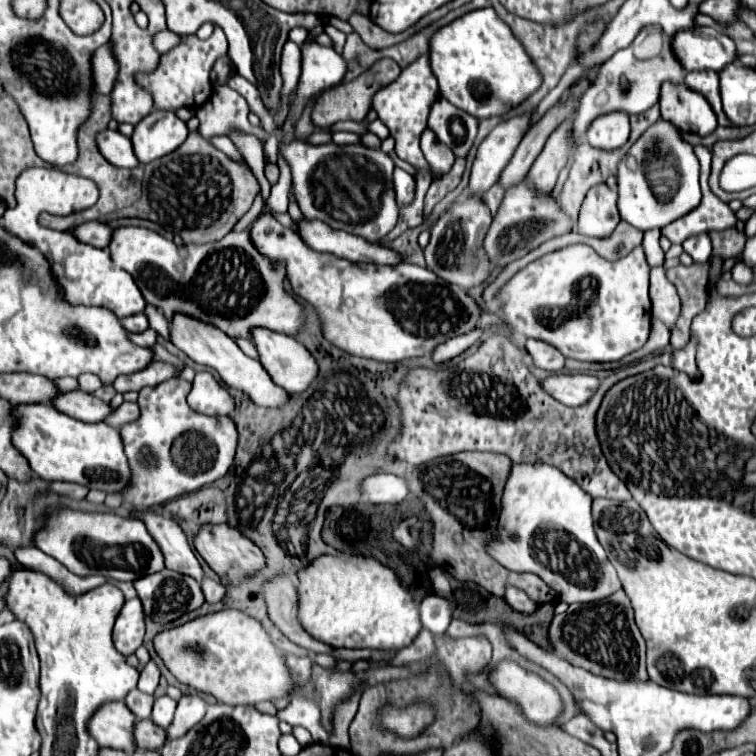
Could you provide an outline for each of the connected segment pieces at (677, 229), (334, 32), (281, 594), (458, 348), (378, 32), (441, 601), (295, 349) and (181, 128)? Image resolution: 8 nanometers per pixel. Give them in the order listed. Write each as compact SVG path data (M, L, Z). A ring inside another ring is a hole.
M695 146L693 150L701 162L703 200L685 218L679 218L677 222L673 222L661 230L661 234L667 236L673 244L681 244L683 240L687 240L693 234L701 234L701 232L709 232L709 230L727 230L727 228L735 228L735 224L737 224L735 212L725 202L721 202L707 186L709 166L711 166L712 161L709 148L707 146Z
M325 26L325 32L329 34L329 38L331 38L331 42L333 42L333 48L335 48L337 52L341 52L343 46L345 46L345 34L343 34L341 30L333 28L333 26Z
M279 576L277 580L263 586L263 596L269 608L269 618L277 624L277 628L297 646L313 652L313 654L333 654L333 648L315 640L311 634L307 634L297 618L299 610L299 598L297 588L287 576Z
M481 328L473 330L471 334L447 340L443 346L437 346L437 350L433 352L433 362L435 364L445 364L447 360L451 360L455 356L461 356L465 350L469 350L479 340L479 336L481 336Z
M355 12L353 14L353 30L361 36L361 40L373 48L373 50L381 50L381 48L389 48L395 46L407 38L411 38L411 34L389 34L385 30L381 30L379 26L375 26L373 22L367 20L367 16Z
M427 596L421 602L419 612L421 612L423 628L431 630L435 636L443 636L451 624L451 618L453 618L451 604L443 596Z
M253 328L253 342L255 342L257 350L259 350L259 360L261 360L263 368L269 372L271 380L277 386L285 388L289 394L305 392L311 386L313 378L317 378L317 360L295 338L291 338L287 334L265 330L265 328Z
M153 110L145 120L135 126L131 140L135 156L139 158L139 162L147 164L177 150L187 136L187 124L179 120L173 112Z

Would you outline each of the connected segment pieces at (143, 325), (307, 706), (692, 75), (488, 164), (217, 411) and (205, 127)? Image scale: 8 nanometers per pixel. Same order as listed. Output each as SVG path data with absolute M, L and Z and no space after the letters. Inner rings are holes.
M135 314L135 316L127 316L121 320L123 328L127 332L145 332L149 328L149 322L147 322L147 316L145 314Z
M293 698L283 710L277 712L277 718L291 724L291 726L303 726L305 730L311 732L313 740L319 744L331 744L329 742L329 732L325 730L321 722L321 710L315 700L311 698Z
M689 72L685 76L685 86L703 94L707 98L707 102L711 104L711 108L717 114L717 120L721 126L731 126L731 122L727 120L723 108L721 108L721 96L719 96L719 74L709 72Z
M523 114L491 130L491 134L481 142L477 150L477 156L471 168L471 180L465 194L481 196L499 180L503 166L513 156L517 144L527 132L527 126L529 126L529 114Z
M209 372L195 374L187 402L191 410L205 416L229 416L233 412L233 398Z
M217 86L211 98L197 108L197 118L201 122L199 134L205 140L211 140L215 136L229 136L233 130L239 130L245 134L255 134L259 142L265 142L269 138L269 132L251 126L247 114L249 104L239 92Z

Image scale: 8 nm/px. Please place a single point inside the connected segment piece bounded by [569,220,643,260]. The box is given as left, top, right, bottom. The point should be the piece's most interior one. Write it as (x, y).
(625, 238)

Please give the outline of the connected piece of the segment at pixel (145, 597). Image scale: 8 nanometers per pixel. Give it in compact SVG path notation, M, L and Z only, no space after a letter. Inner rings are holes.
M167 568L161 570L161 572L155 572L155 574L143 576L143 578L135 580L133 584L135 584L137 596L139 596L141 604L143 604L145 616L149 616L153 622L163 624L163 626L179 620L187 612L193 612L193 610L201 608L203 602L205 602L201 586L197 582L193 582L191 576L183 576L183 574L167 570Z

